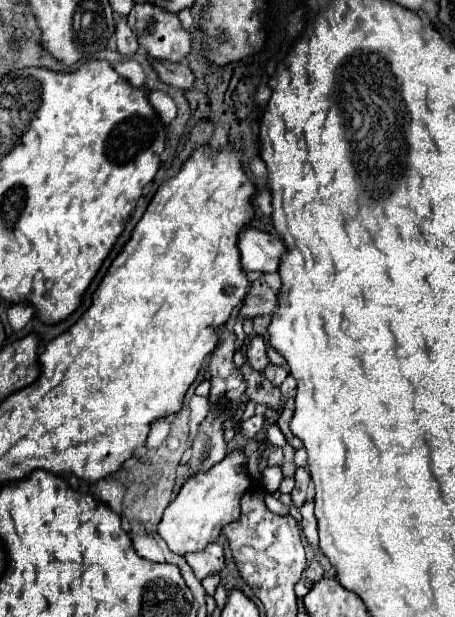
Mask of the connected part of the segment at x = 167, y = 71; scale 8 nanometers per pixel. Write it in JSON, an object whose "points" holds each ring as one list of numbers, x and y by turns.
{"points":[[153,62,153,68,157,70,159,78,165,84,171,84,175,88,189,90,195,84,195,74,191,72,191,68,187,64,175,66,175,64,169,64,169,62]]}

